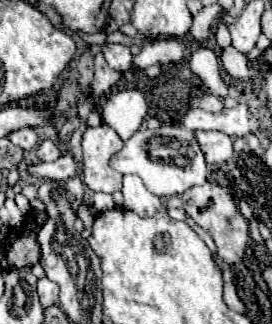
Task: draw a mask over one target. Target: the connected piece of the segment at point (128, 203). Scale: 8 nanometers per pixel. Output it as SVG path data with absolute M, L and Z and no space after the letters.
M125 176L123 178L123 206L127 210L137 212L139 216L155 216L155 212L159 212L159 208L163 206L163 200L155 194L151 194L143 180L139 180L139 176Z

